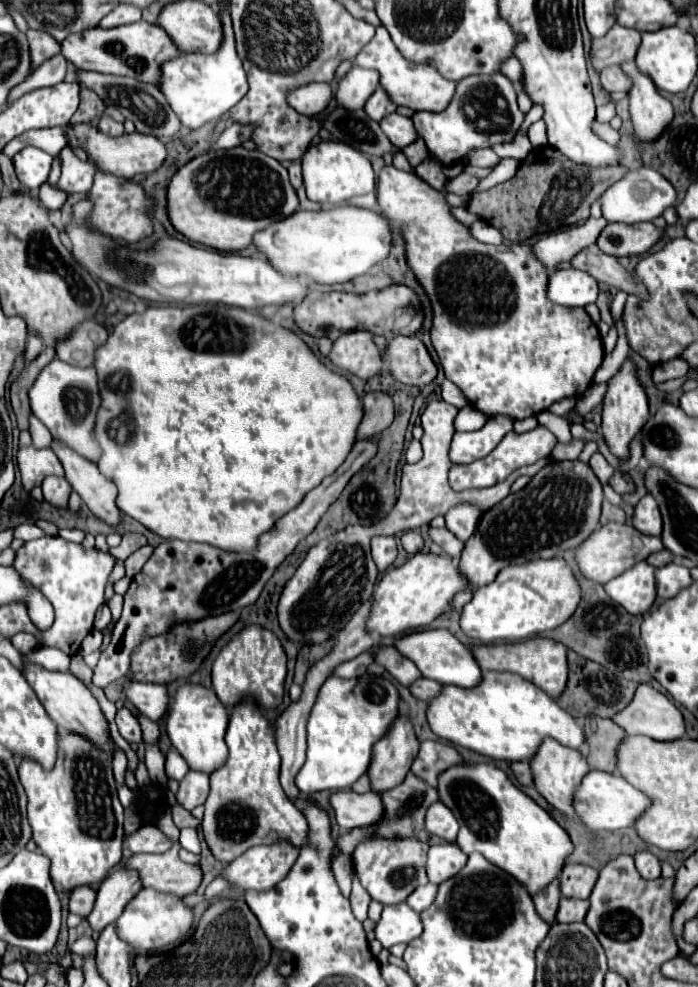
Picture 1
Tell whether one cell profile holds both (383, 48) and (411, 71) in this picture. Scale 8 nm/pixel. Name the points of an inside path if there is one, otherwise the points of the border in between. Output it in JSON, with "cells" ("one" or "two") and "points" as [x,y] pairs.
{"cells":"one","points":[[395,60],[409,73]]}

